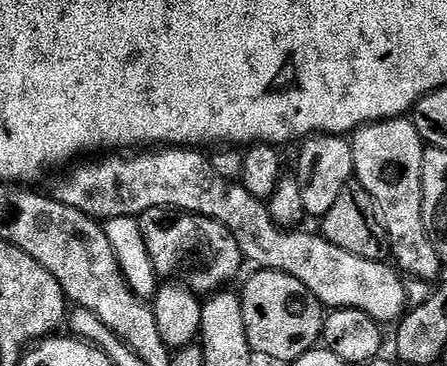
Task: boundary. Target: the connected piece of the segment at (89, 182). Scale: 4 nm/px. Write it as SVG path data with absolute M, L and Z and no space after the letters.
M169 146L167 148L148 148L143 152L112 152L109 154L112 155L102 159L101 162L81 161L76 164L81 164L81 166L73 165L71 167L73 170L65 176L64 182L60 182L56 186L56 191L54 191L56 201L66 204L70 208L78 208L78 212L97 220L139 219L141 214L150 212L154 208L175 210L186 214L201 214L203 218L209 218L222 224L232 233L234 240L238 240L238 248L251 265L253 262L253 267L277 270L286 276L294 276L294 280L306 284L309 292L325 308L361 310L381 324L399 323L409 309L408 290L404 287L405 279L387 261L375 262L366 260L362 256L354 256L350 252L330 244L319 233L286 232L285 227L276 225L276 221L270 216L267 205L261 199L250 196L250 192L246 192L246 188L239 181L218 176L218 172L214 172L212 167L211 157L203 158L200 155L203 153L199 149Z

